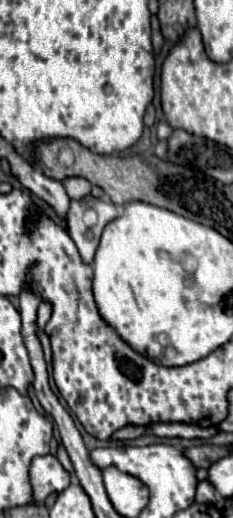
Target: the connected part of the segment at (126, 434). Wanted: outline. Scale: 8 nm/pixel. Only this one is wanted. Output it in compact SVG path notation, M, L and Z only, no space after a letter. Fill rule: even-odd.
M124 426L112 434L112 440L132 440L132 438L140 438L144 434L148 434L148 430L144 426Z

